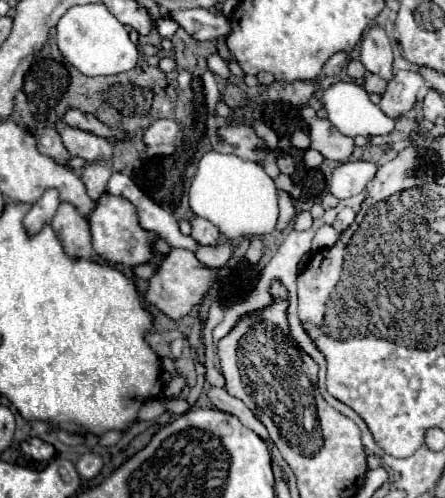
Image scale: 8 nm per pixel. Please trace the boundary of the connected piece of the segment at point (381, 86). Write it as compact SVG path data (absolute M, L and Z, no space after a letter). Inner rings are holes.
M367 74L365 76L365 90L367 92L375 92L375 94L383 94L387 90L387 82L379 76L373 76L373 74Z

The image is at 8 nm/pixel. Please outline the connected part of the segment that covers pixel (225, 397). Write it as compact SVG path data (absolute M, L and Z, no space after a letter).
M211 388L209 390L209 400L223 412L229 412L229 414L235 414L247 428L251 428L255 434L259 434L263 440L269 442L269 432L267 428L261 424L261 420L255 418L255 414L237 398L233 398L231 394L227 394L227 390L223 388Z

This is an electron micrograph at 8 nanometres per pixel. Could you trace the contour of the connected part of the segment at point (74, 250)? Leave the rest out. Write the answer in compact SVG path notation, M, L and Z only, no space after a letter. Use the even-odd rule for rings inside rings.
M61 202L57 214L51 220L51 226L57 232L57 236L61 238L65 252L69 252L71 256L81 256L81 258L93 256L91 234L87 236L87 232L89 232L87 218L77 210L75 204ZM87 244L89 244L89 250L87 250Z

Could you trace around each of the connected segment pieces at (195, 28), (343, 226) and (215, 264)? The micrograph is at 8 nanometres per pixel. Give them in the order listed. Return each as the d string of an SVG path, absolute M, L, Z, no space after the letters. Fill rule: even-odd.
M191 8L191 10L175 10L169 16L195 40L213 40L225 38L229 32L229 20L223 14L213 14L205 8Z
M343 208L343 210L337 214L337 220L333 222L333 228L341 234L343 230L347 230L347 228L351 226L353 218L355 218L355 212L353 212L351 208Z
M225 242L225 244L219 244L219 246L201 246L195 256L205 264L205 266L211 266L211 268L221 268L227 264L227 260L231 258L235 246L231 242Z

